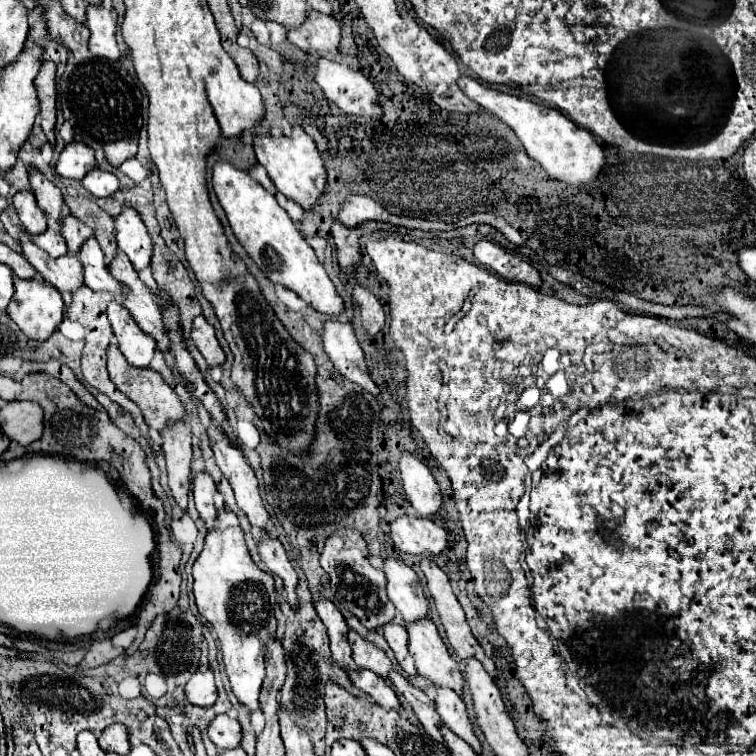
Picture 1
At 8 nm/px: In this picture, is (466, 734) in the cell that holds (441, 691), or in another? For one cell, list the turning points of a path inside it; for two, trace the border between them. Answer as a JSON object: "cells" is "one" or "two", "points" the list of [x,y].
{"cells":"one","points":[[460,726]]}

